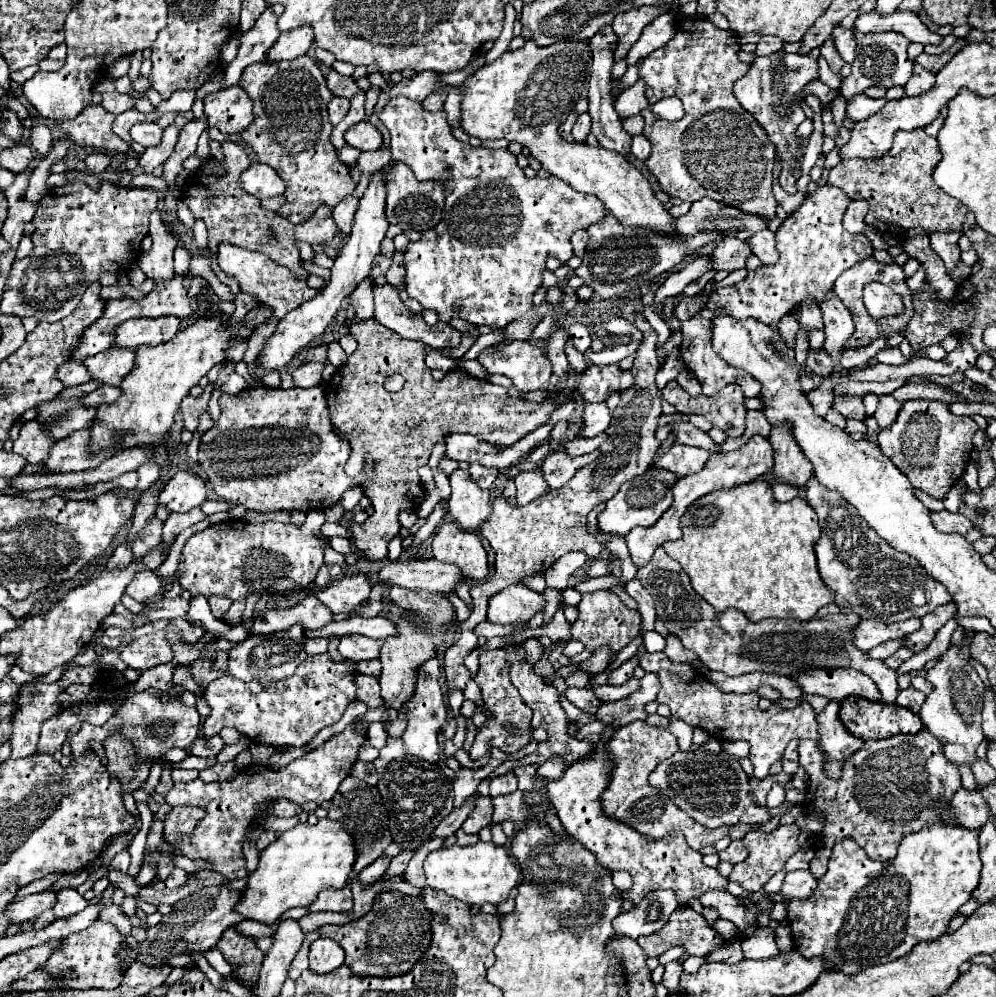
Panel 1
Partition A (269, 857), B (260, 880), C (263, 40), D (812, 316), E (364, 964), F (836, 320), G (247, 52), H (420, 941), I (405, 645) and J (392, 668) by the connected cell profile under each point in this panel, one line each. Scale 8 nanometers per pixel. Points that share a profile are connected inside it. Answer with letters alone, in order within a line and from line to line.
A B
C G
D
E H
F
I J

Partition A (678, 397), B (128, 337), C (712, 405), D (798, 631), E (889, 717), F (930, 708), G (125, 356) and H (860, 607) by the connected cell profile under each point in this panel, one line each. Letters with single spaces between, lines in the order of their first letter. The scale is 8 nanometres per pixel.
A C
B
D
E
F
G
H

